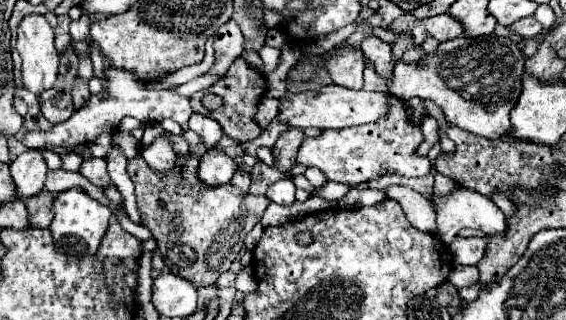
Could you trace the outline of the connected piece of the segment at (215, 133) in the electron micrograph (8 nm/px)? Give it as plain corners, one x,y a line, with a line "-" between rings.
193,113
193,117
189,119
189,129
193,129
205,143
207,149
217,147
219,139
221,139
221,125
217,121
213,121
207,115
201,113

